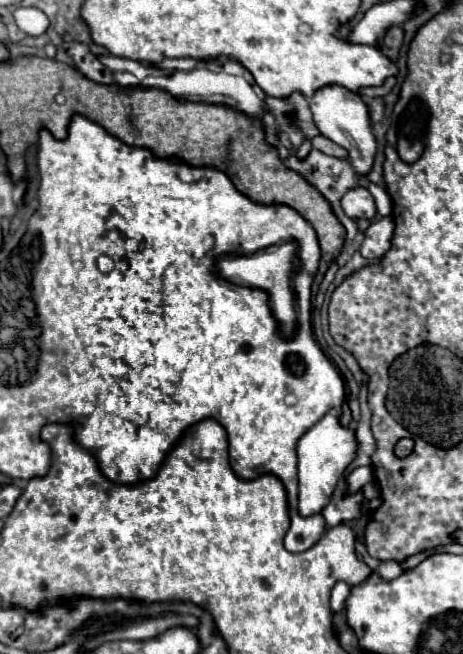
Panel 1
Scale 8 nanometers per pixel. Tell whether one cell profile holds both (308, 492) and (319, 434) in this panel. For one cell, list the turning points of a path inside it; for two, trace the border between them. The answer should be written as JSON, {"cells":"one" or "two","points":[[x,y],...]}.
{"cells":"one","points":[[313,463]]}

